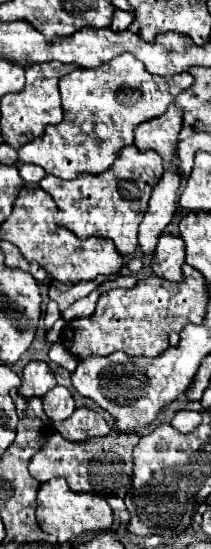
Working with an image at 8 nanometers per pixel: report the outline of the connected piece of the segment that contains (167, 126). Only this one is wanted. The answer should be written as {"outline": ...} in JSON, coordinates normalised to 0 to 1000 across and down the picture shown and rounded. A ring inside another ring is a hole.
{"outline":[[[815,188],[777,209],[730,213],[692,224],[664,224],[635,239],[635,264],[664,275],[739,275],[787,297],[825,290],[844,246],[863,235],[863,199]]]}

